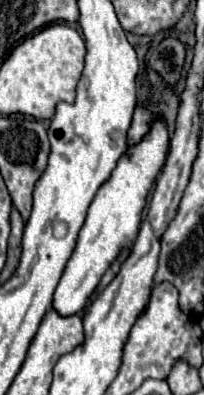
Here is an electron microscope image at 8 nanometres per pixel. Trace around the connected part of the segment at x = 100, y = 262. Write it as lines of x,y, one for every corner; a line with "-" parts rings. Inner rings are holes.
154,118
150,122
148,134
140,142
126,148
126,152
118,160
116,168
112,170
110,178
96,192
96,196
88,208
86,222
78,232
76,248
74,248
70,260
66,262
62,278
54,290
52,308
60,316
72,316
72,314
82,312
86,308
92,292
100,284
100,278
104,276
104,272
112,266
112,262
120,256
120,252
126,250
136,240
148,192
166,162
168,142
170,142
170,136
168,136
166,120

